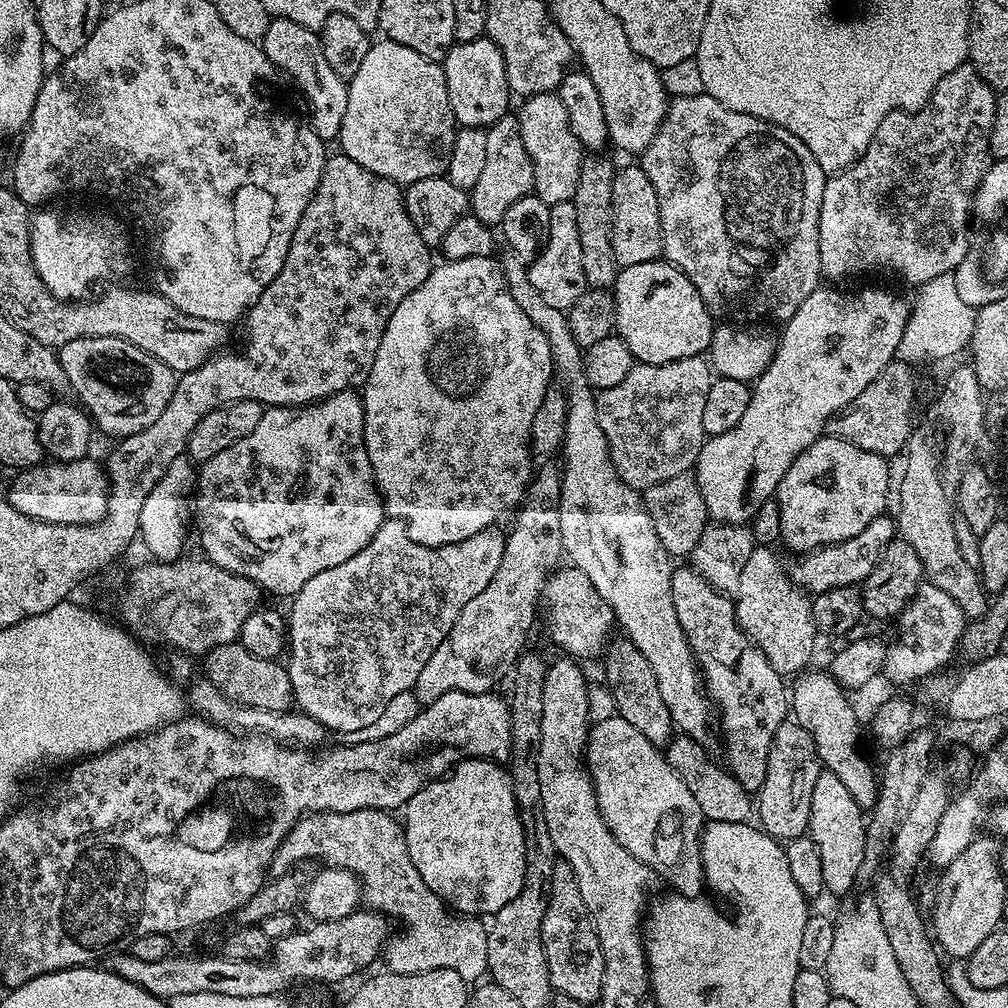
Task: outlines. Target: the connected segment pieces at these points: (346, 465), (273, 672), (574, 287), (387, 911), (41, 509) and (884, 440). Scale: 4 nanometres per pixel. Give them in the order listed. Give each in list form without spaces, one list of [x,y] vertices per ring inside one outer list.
[[[355,391],[339,392],[325,400],[315,400],[313,404],[302,404],[299,408],[269,407],[262,414],[262,422],[246,438],[234,442],[234,446],[226,446],[226,450],[218,450],[214,458],[203,461],[199,465],[194,489],[194,528],[200,531],[200,544],[204,547],[203,555],[210,562],[222,566],[222,570],[230,570],[234,574],[253,580],[265,593],[273,592],[276,596],[291,598],[296,595],[314,574],[322,574],[322,570],[330,570],[330,566],[342,566],[346,558],[354,558],[358,550],[362,550],[378,534],[384,525],[386,513],[384,498],[376,487],[374,470],[370,466],[370,458],[364,445],[364,401]]]
[[[233,642],[214,646],[214,650],[205,652],[202,663],[203,675],[235,704],[245,704],[247,708],[271,712],[287,712],[293,707],[290,676],[287,667],[279,659],[258,658],[258,654],[250,654],[239,642]]]
[[[571,200],[558,202],[550,207],[550,230],[544,247],[528,264],[528,274],[531,285],[538,290],[540,297],[548,305],[567,313],[578,298],[588,291],[586,273],[582,271],[582,245],[578,238],[578,213],[574,210]]]
[[[378,808],[354,810],[353,812],[318,812],[305,815],[292,829],[285,834],[284,841],[278,846],[276,857],[272,860],[271,871],[279,874],[289,871],[293,866],[303,865],[304,860],[321,860],[319,863],[334,868],[345,868],[359,878],[362,889],[362,900],[371,911],[387,916],[393,921],[400,920],[404,929],[400,936],[389,939],[382,960],[387,971],[397,972],[403,976],[429,972],[435,968],[454,970],[462,974],[466,982],[479,981],[488,970],[488,929],[479,919],[469,918],[463,914],[453,914],[444,901],[422,882],[422,874],[414,870],[406,846],[404,830],[399,819],[391,811]]]
[[[91,458],[76,461],[41,462],[34,468],[15,473],[6,492],[6,498],[14,510],[35,520],[51,524],[93,524],[104,517],[108,509],[109,483],[105,469]]]
[[[900,358],[893,360],[886,366],[886,370],[882,370],[878,378],[874,378],[874,382],[870,382],[870,386],[866,386],[866,390],[862,390],[862,394],[858,394],[858,398],[854,398],[854,402],[850,402],[841,412],[831,416],[826,425],[827,435],[837,436],[862,450],[870,450],[885,458],[903,453],[907,449],[908,440],[914,435],[912,407],[916,404],[916,376],[912,373],[913,365],[904,360],[903,364],[902,360]]]

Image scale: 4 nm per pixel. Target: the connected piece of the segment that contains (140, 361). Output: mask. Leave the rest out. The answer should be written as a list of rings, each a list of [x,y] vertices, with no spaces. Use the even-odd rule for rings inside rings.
[[[78,338],[62,345],[58,355],[62,370],[66,370],[69,389],[73,393],[76,391],[75,399],[86,409],[92,424],[111,438],[123,438],[138,434],[138,430],[146,430],[146,426],[166,410],[166,402],[170,402],[176,389],[177,373],[171,372],[158,358],[119,338]]]

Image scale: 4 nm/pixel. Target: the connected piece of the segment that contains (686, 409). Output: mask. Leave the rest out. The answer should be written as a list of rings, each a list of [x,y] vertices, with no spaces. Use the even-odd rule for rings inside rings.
[[[704,356],[678,358],[678,362],[665,364],[633,363],[630,374],[618,382],[618,386],[603,389],[595,397],[598,422],[601,423],[606,442],[609,443],[610,458],[623,484],[633,490],[643,490],[666,478],[695,469],[696,459],[705,442],[702,430],[702,409],[706,406],[706,394],[714,379],[714,369]]]

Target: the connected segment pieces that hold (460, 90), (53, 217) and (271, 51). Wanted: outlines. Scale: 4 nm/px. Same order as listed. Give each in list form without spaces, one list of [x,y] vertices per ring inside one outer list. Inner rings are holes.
[[[487,35],[470,42],[456,42],[445,54],[442,67],[446,74],[446,94],[450,94],[450,110],[460,128],[483,128],[487,130],[498,118],[509,115],[510,93],[506,82],[506,66],[502,62],[502,50]]]
[[[40,210],[40,212],[31,217],[30,220],[30,243],[32,246],[32,264],[36,267],[36,272],[42,278],[42,282],[48,287],[50,291],[56,295],[58,300],[66,300],[69,302],[80,302],[89,295],[95,284],[100,284],[103,280],[112,280],[108,282],[120,282],[124,275],[128,272],[128,236],[124,233],[124,228],[111,216],[108,212],[100,212],[97,216],[87,216],[84,212],[44,212],[48,210]]]
[[[277,16],[268,21],[262,47],[268,61],[279,71],[281,68],[300,87],[308,103],[309,116],[306,116],[306,120],[311,124],[314,134],[325,142],[335,141],[342,130],[342,118],[346,118],[348,85],[338,78],[338,74],[334,74],[330,62],[326,62],[319,35],[306,26],[298,26],[298,22],[290,22],[290,18]]]

